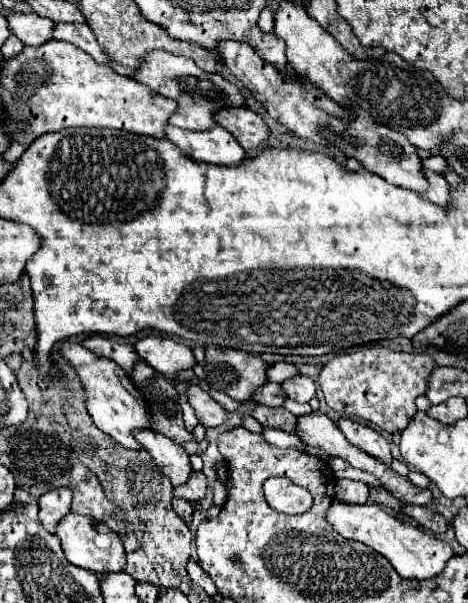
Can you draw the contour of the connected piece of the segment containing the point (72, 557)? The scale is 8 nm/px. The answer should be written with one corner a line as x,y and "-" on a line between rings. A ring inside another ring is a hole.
69,513
59,521
57,535
61,539
61,547
63,547
63,553
65,553
67,561
75,567
89,569
89,571
93,571
101,577
103,573
119,573
127,565
123,543
119,541
119,537
111,529
107,529
107,525
95,521
93,517

